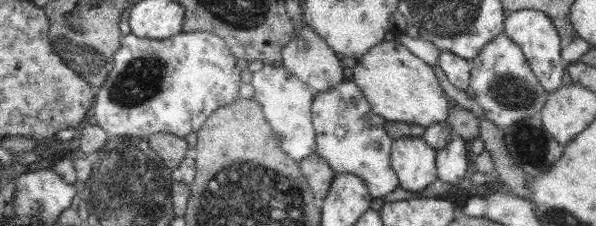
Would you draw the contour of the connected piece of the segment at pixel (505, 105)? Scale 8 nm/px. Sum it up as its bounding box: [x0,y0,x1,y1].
[469,34,549,130]

